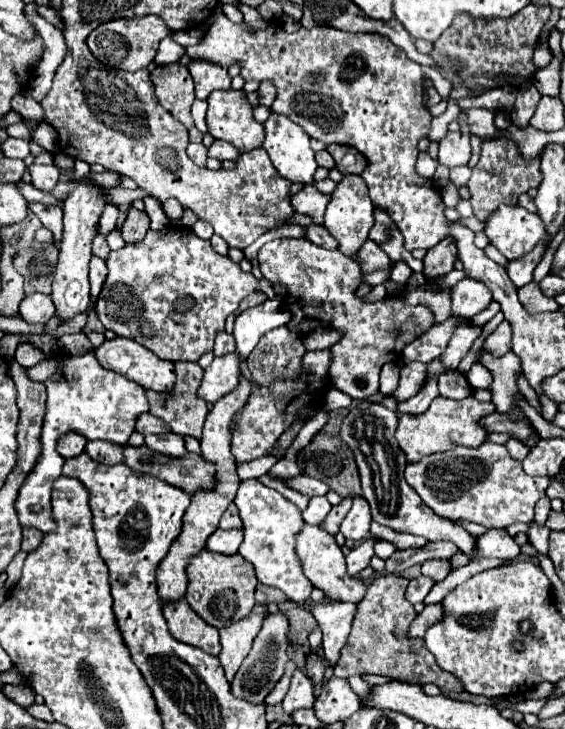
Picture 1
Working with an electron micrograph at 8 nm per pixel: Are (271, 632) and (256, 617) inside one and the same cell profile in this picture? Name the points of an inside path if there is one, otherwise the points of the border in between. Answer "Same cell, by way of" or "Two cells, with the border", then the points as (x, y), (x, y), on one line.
Two cells, with the border (231, 682), (238, 672), (240, 665), (252, 650), (254, 639), (260, 632), (264, 619), (269, 613)

